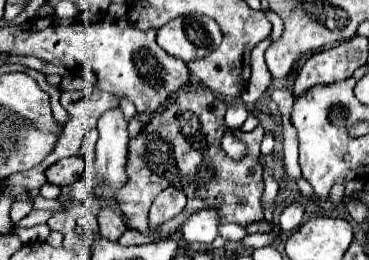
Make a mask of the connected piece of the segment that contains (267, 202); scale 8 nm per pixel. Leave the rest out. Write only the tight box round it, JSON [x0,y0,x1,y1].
[262,170,278,220]

